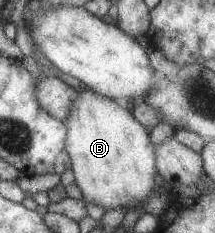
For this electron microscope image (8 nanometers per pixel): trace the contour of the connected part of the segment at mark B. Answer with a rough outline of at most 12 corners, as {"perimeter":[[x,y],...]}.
{"perimeter":[[71,103],[65,147],[85,201],[163,215],[155,146],[124,103]]}

